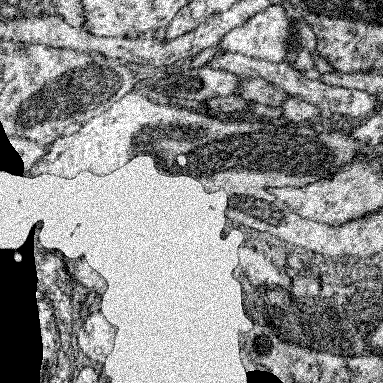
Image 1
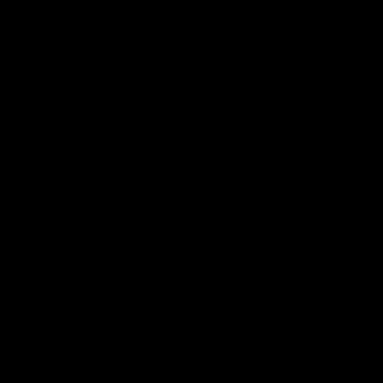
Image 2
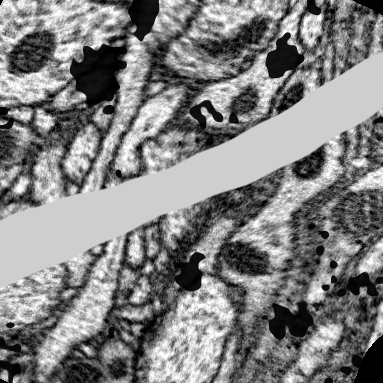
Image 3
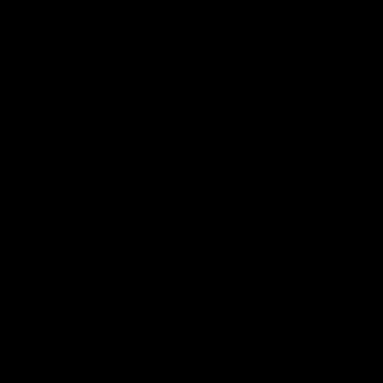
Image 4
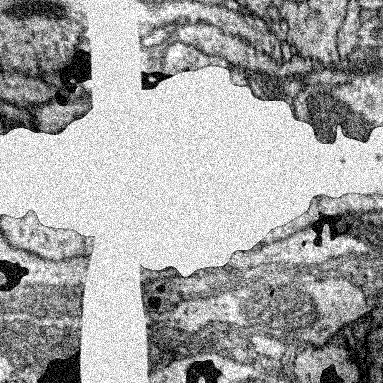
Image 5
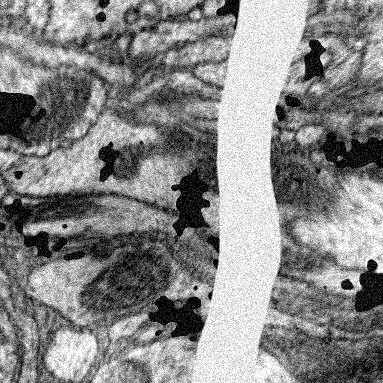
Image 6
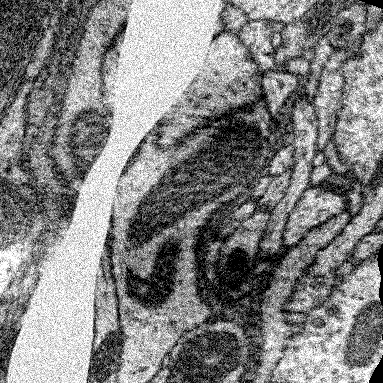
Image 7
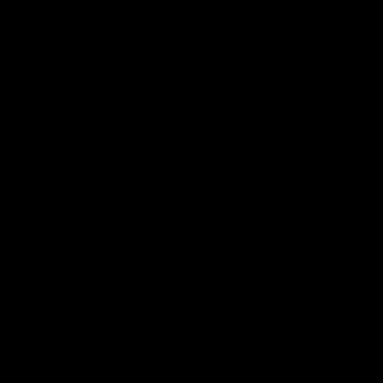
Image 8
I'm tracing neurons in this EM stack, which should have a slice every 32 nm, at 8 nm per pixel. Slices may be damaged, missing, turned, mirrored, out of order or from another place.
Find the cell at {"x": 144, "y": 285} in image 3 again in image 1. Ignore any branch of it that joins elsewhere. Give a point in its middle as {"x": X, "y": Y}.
{"x": 296, "y": 111}

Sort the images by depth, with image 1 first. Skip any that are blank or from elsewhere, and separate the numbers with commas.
1, 7, 5, 6, 3

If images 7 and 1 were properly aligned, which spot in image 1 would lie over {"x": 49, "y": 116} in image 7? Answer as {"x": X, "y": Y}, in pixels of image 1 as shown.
{"x": 271, "y": 242}

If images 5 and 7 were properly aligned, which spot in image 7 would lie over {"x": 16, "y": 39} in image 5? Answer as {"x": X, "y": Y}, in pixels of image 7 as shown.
{"x": 370, "y": 117}

